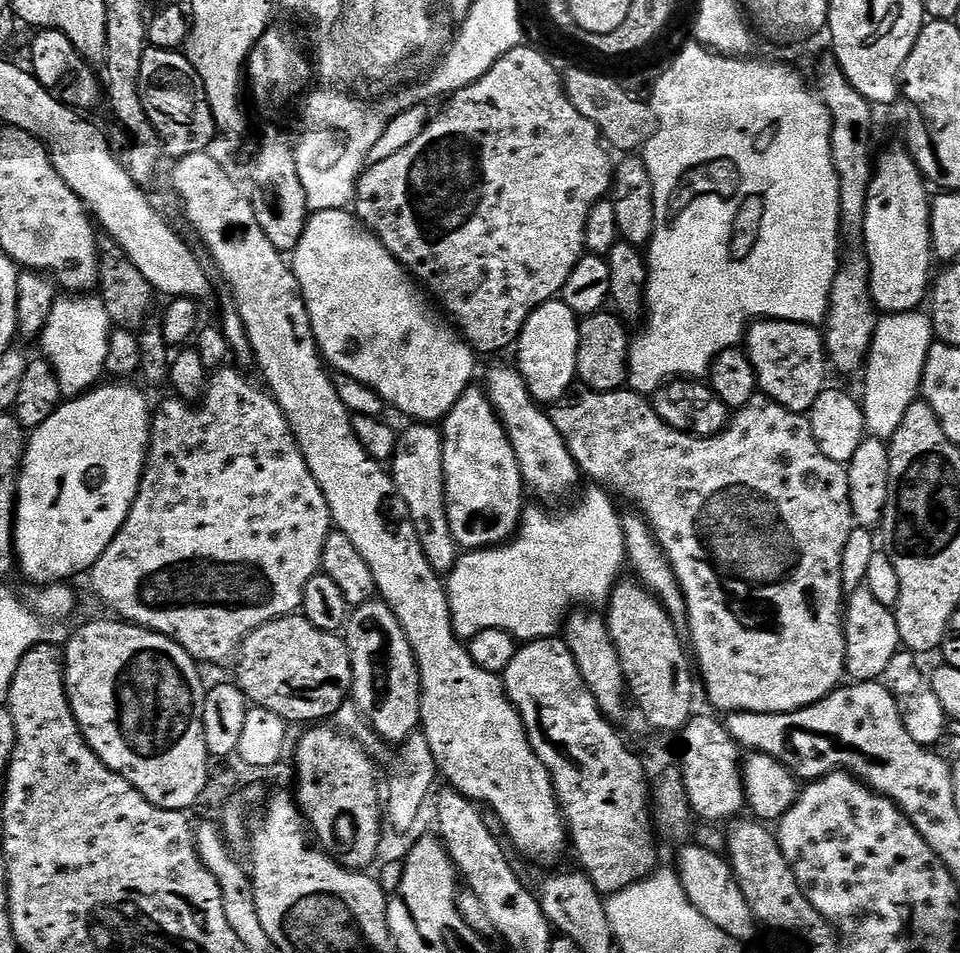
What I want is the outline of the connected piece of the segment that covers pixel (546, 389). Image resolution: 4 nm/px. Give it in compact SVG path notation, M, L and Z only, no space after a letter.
M560 298L547 300L526 318L526 326L522 326L520 337L514 345L514 360L537 404L559 405L567 397L564 395L573 391L572 383L575 385L578 380L576 367L579 329L580 320L576 312L570 310L570 306L566 306Z

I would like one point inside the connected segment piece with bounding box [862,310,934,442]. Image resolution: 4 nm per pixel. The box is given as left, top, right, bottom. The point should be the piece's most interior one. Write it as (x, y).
(898, 377)

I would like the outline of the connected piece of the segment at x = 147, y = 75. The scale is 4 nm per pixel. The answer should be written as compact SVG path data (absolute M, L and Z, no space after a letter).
M151 46L145 48L142 54L140 97L169 157L198 154L213 147L212 139L218 136L214 114L211 113L206 90L183 51Z

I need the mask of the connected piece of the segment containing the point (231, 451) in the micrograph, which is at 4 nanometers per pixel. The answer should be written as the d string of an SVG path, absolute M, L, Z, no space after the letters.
M232 367L217 369L211 375L208 390L198 406L193 406L187 400L171 398L172 400L162 401L160 409L155 409L152 417L152 439L148 445L148 461L144 463L140 489L130 506L130 514L110 542L110 546L106 546L98 562L90 569L93 590L100 595L102 603L109 604L116 611L113 613L119 619L169 636L182 645L192 655L193 660L205 660L208 664L220 664L228 659L231 661L237 655L240 643L254 630L258 630L258 626L277 620L280 616L290 616L301 611L306 584L321 571L322 552L326 550L326 540L334 530L326 494L322 494L322 486L318 486L314 474L310 474L310 466L294 438L287 418L284 417L284 411L280 409L271 392L259 383L254 384Z

